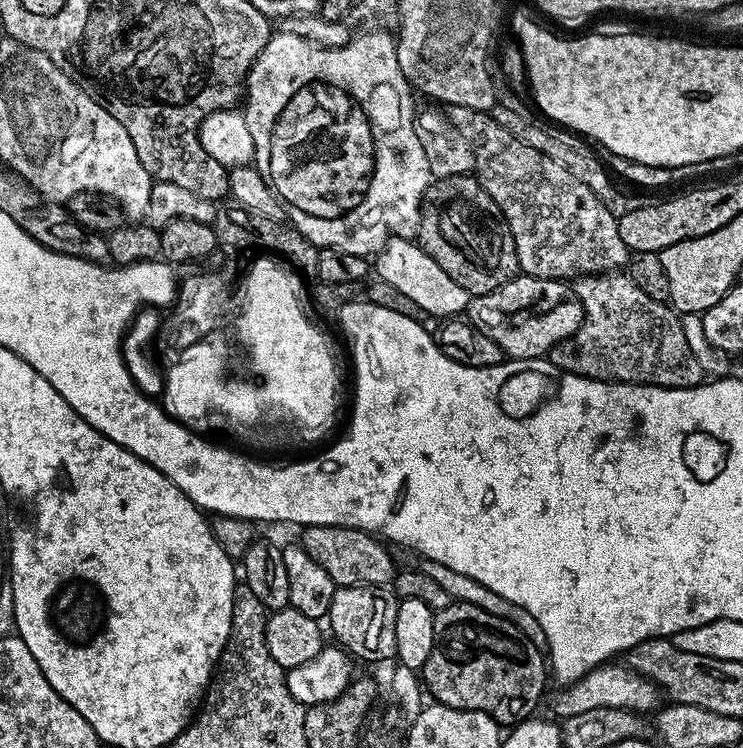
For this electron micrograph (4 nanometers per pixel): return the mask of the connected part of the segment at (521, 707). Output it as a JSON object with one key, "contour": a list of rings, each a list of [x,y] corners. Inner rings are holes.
{"contour":[[[453,602],[439,609],[434,615],[434,650],[423,666],[422,675],[423,687],[427,695],[428,692],[432,695],[431,699],[435,703],[458,710],[481,712],[501,726],[515,726],[535,713],[532,711],[540,704],[544,679],[549,679],[550,672],[546,667],[545,657],[534,654],[533,649],[509,620],[486,614],[486,610],[473,604]]]}

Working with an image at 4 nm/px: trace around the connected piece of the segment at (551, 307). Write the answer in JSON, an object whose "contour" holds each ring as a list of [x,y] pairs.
{"contour":[[[517,274],[510,282],[485,296],[471,297],[466,316],[481,336],[505,352],[505,357],[535,360],[547,357],[552,347],[580,329],[584,323],[584,307],[563,280],[543,280],[537,276]]]}

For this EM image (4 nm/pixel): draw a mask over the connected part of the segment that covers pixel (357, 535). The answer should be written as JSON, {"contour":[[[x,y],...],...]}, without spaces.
{"contour":[[[309,524],[301,532],[304,533],[298,537],[300,547],[306,550],[306,554],[310,554],[310,558],[314,558],[314,562],[318,562],[318,566],[322,566],[322,570],[326,570],[326,574],[330,574],[337,586],[388,586],[395,581],[398,565],[388,553],[389,545],[373,533],[363,532],[360,528],[329,524]]]}

